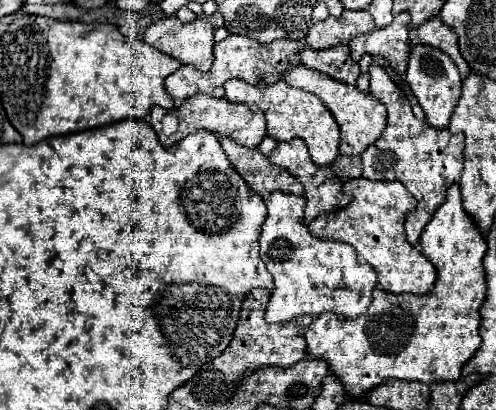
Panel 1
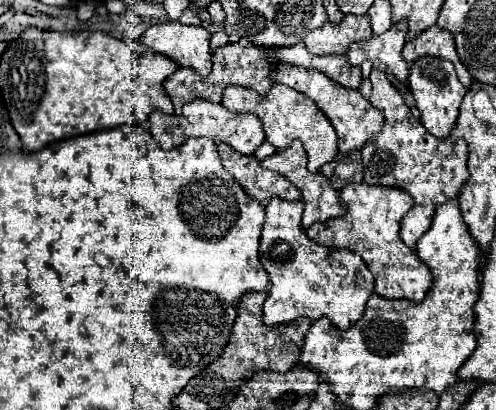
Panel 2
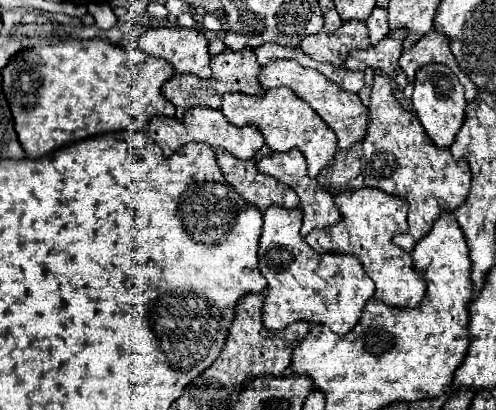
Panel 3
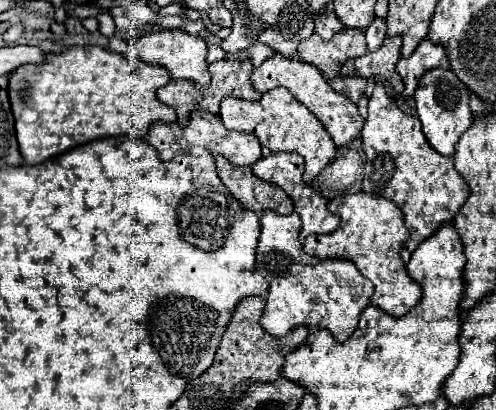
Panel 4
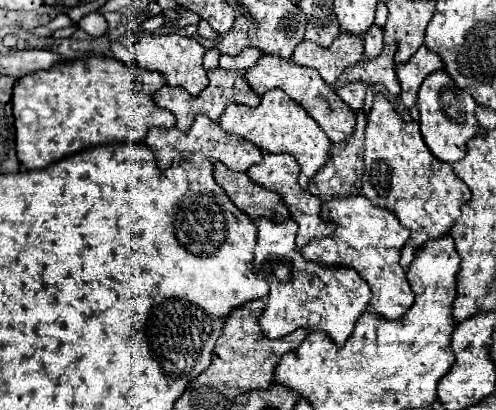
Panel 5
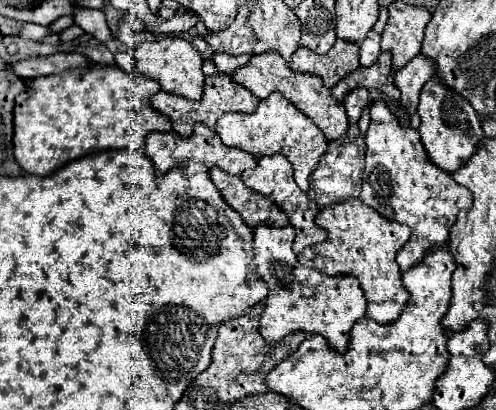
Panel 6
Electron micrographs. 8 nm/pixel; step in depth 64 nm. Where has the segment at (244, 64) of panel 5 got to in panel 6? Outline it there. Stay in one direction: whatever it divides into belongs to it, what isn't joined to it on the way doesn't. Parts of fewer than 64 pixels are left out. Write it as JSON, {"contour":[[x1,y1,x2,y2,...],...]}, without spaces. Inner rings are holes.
{"contour":[[214,52,212,54,212,60,218,68,218,72,222,74,230,74,234,70,238,70,242,64,246,64,250,60,250,54,242,54,242,56,228,56,228,54,220,54,220,52]]}

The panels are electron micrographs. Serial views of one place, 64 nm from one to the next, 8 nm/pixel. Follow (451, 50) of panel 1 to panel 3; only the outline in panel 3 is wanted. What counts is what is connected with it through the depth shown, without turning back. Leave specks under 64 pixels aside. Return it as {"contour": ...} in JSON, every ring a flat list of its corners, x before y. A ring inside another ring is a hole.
{"contour":[[430,30,424,38,420,38,420,40,414,44,414,48,404,50,402,56,400,56,400,60,398,60,400,68,402,68,404,74,408,76,408,82,410,82,410,84,414,82,416,72,418,72,422,66,432,64,432,62,446,64,446,66,458,76,458,80,462,82,462,86,466,88,466,100,468,100,468,102,476,100,478,88,472,86,472,82,468,80,468,76,464,76,464,72,460,72,460,68,458,68,458,64,456,64,454,56,452,56,452,52,450,52,450,48,448,48,448,38,446,38,446,36,442,36,442,34,434,32,434,30]]}

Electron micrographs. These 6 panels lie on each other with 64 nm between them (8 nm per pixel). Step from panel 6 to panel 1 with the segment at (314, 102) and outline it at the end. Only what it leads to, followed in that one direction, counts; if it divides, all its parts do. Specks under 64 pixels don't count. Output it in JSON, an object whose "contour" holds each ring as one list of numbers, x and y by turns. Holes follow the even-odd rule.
{"contour":[[304,66,290,68,282,76,282,80,286,84,294,86,294,88,302,88,302,90,308,90,308,92,316,94,326,104,326,108,332,112,334,120,340,126,340,148,338,150,340,150,342,156,360,156,368,148,368,144,372,144,380,138,380,134,386,128,386,108,384,108,384,104,374,100,374,96,370,96,366,92,360,92,356,86,342,84,342,82,332,80,330,76,322,74,322,72,316,72,316,70,304,68]]}

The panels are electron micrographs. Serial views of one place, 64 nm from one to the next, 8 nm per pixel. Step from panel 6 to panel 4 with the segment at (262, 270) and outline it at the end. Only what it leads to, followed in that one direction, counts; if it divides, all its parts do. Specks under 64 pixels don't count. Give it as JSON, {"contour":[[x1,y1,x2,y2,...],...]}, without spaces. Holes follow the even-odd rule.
{"contour":[[264,212,260,216,260,238,256,248,256,270,268,280,266,308,260,326,272,336,286,336,296,326,328,328,342,344,358,326,360,312,370,304,374,284,366,280,348,260,318,260,302,250,298,240,300,216]]}

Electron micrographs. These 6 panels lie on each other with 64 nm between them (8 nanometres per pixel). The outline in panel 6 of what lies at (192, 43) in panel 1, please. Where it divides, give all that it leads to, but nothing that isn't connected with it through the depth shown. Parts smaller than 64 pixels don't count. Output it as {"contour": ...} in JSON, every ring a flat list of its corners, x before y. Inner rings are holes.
{"contour":[[168,36,162,40,154,40,154,42,142,42,134,50,134,56,136,56,136,72,146,78,158,80,164,92,182,96,186,100,202,98,202,90,204,90,202,58,192,42,188,42,180,36]]}

